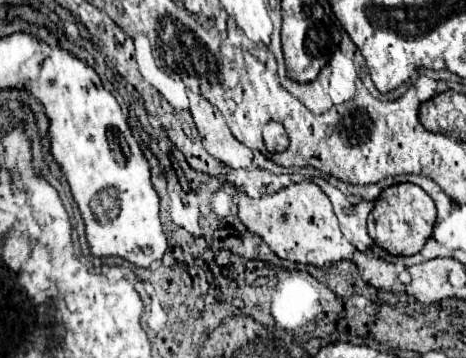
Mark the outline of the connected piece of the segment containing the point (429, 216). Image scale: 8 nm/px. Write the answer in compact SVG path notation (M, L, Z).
M400 183L382 191L372 213L368 215L368 233L374 243L386 249L390 255L416 255L432 237L436 223L434 201L418 185Z

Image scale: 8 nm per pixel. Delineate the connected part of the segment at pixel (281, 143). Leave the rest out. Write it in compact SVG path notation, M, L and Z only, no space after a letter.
M270 121L270 123L264 127L264 145L266 145L266 151L268 151L268 153L286 151L286 147L288 147L288 135L286 135L282 123Z

